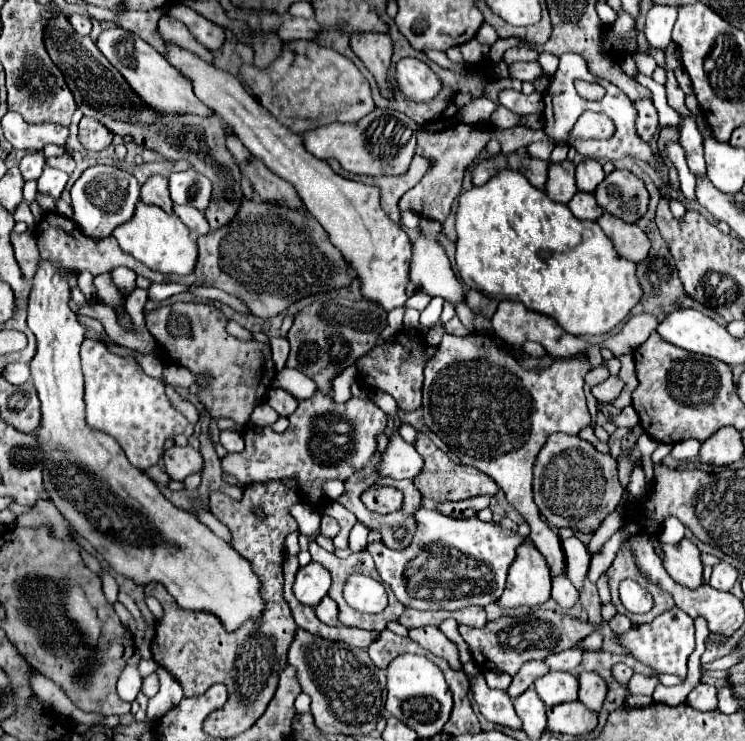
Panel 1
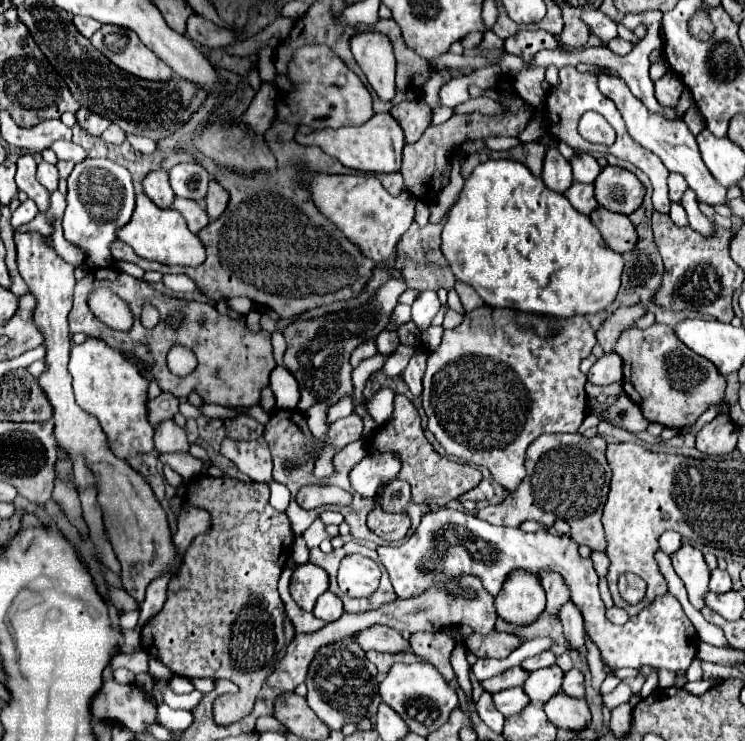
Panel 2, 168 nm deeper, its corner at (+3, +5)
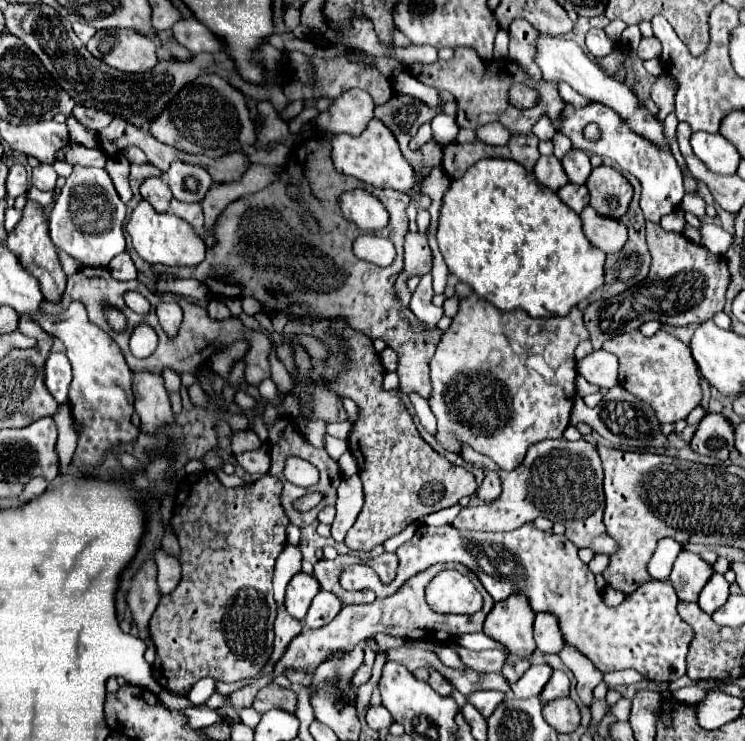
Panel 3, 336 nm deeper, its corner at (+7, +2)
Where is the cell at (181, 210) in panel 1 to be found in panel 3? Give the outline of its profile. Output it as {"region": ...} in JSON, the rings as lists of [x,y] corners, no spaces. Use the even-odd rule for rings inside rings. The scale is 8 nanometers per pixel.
{"region":[[[172,199],[170,213],[174,213],[174,215],[182,217],[184,221],[188,221],[196,231],[202,229],[202,225],[204,225],[204,215],[202,215],[200,203],[184,203],[184,201]]]}

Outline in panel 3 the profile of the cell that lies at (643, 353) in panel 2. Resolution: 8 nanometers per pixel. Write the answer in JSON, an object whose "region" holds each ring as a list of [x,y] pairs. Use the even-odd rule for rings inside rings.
{"region":[[[662,329],[652,337],[644,337],[640,331],[630,331],[606,341],[602,349],[618,357],[620,385],[626,387],[632,395],[638,395],[638,399],[646,399],[646,403],[654,405],[660,423],[676,423],[680,419],[686,419],[688,413],[696,405],[700,405],[702,391],[696,373],[698,367],[692,359],[690,349],[674,335]]]}

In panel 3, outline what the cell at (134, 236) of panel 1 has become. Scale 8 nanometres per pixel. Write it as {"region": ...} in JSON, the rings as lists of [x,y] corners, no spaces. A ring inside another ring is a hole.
{"region":[[[140,201],[126,225],[136,253],[150,265],[166,265],[166,267],[180,267],[180,265],[198,265],[204,259],[206,247],[198,233],[180,217],[172,213],[158,213],[150,207],[150,203]]]}

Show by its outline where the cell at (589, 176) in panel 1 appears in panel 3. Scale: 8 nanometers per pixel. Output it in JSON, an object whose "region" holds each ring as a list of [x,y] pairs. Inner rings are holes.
{"region":[[[572,149],[568,151],[564,157],[562,157],[562,167],[570,179],[570,183],[576,183],[576,185],[582,185],[586,183],[592,167],[590,167],[590,159],[584,151],[580,149]]]}

